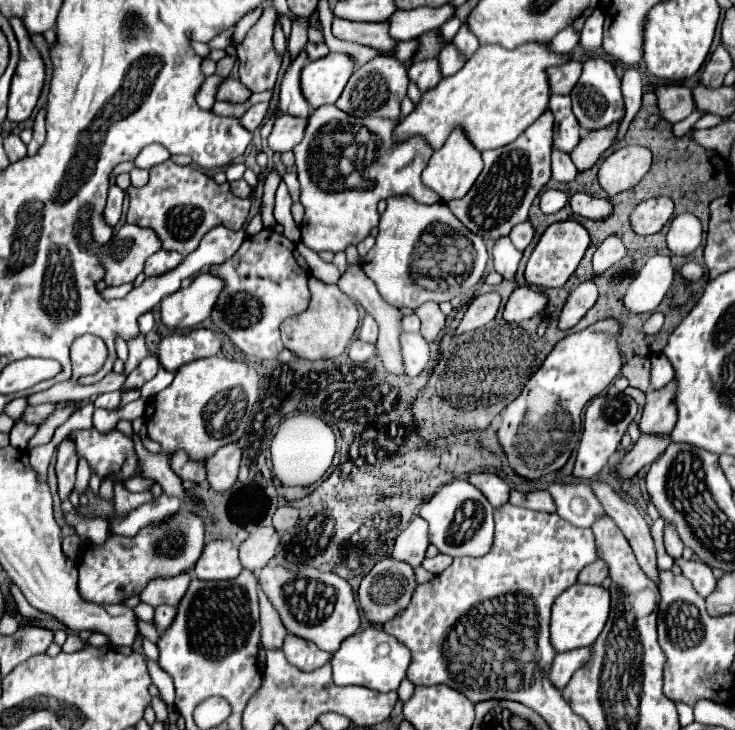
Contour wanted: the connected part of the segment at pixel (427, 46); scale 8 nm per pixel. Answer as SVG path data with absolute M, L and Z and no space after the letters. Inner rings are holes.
M431 30L423 36L419 36L421 40L421 52L415 56L413 62L419 62L419 60L425 60L425 58L435 58L441 50L443 50L443 42L437 38L437 30Z

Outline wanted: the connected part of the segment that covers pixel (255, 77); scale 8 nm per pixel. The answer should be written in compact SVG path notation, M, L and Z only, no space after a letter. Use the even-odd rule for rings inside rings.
M267 6L259 22L249 30L237 48L239 80L251 92L263 92L275 86L283 56L273 46L273 32L277 24L277 10Z

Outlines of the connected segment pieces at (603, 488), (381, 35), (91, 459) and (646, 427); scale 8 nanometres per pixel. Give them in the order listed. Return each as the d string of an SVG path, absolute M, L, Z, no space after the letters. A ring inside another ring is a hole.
M593 482L591 488L593 488L595 496L601 500L607 516L613 518L613 522L621 528L621 532L629 540L641 570L655 582L657 580L655 546L653 546L651 534L649 534L647 520L639 514L639 510L631 502L623 500L609 484Z
M333 18L333 36L381 52L395 52L397 40L389 36L389 22L355 22Z
M95 428L77 430L71 434L77 444L77 454L85 456L91 470L101 478L111 476L113 482L125 482L125 478L137 474L137 454L133 440L113 430L99 434Z
M669 382L661 390L647 390L645 394L645 408L639 420L639 432L651 436L669 436L675 420L677 408L673 404L675 396L675 382Z

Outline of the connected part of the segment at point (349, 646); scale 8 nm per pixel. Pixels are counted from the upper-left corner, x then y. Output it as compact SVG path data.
M367 628L359 630L353 636L349 636L341 648L333 654L331 666L333 666L333 680L337 686L365 686L377 692L391 692L397 690L401 680L405 678L405 672L411 664L409 648L405 648L397 638L389 636L383 630Z

